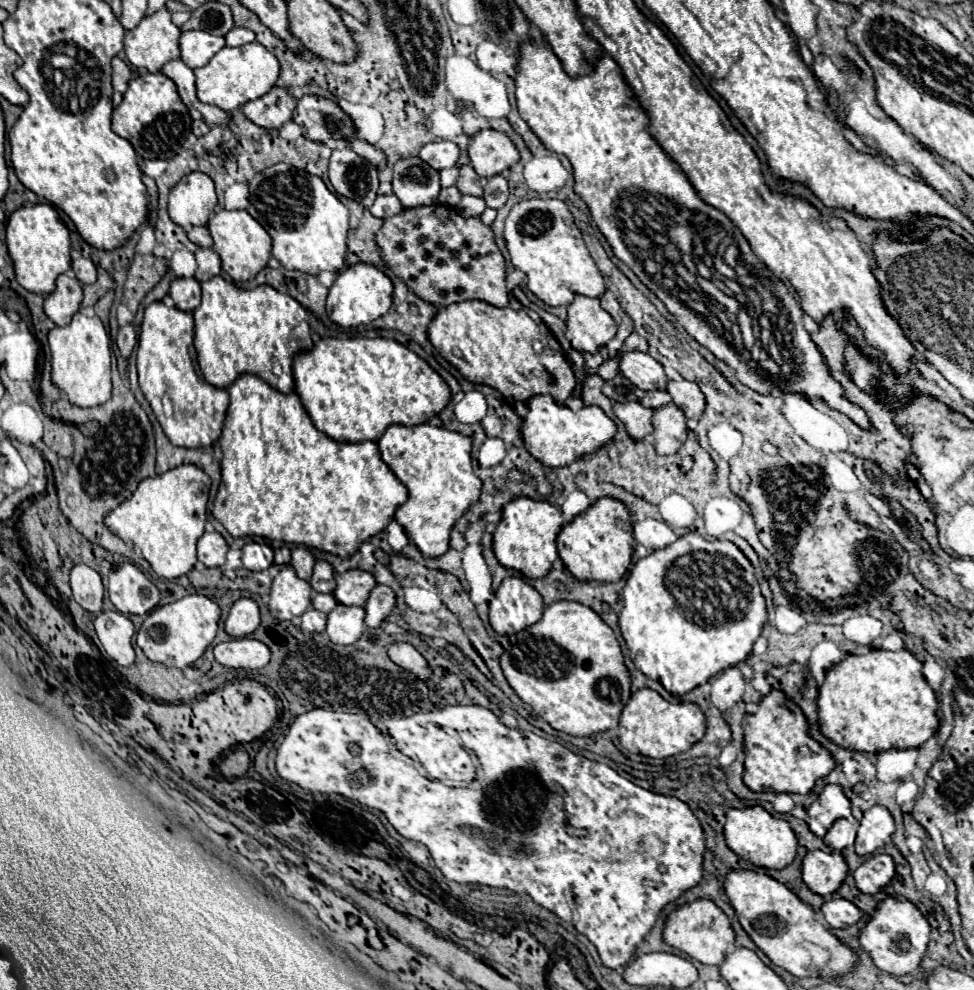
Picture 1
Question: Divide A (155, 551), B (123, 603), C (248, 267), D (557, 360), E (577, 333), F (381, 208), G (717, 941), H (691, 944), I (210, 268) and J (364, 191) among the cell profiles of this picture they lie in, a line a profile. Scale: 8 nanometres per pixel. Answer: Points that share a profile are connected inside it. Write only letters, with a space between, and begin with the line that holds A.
A
B
C
D
E
F
G H
I
J

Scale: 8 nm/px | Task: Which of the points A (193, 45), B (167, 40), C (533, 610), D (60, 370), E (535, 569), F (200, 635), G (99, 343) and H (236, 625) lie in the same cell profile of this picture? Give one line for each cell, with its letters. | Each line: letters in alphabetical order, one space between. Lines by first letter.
A
B
C
D G
E
F
H

